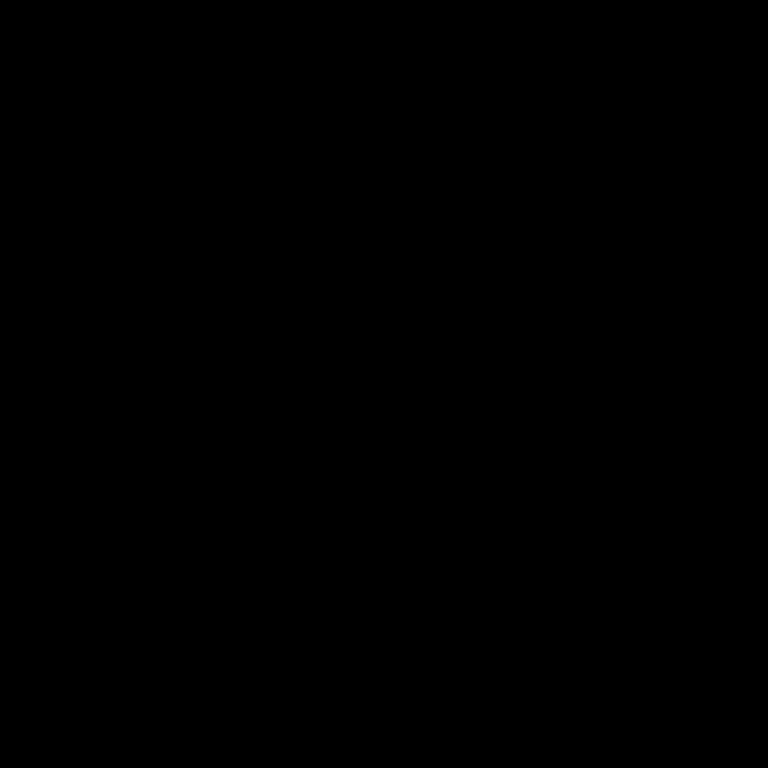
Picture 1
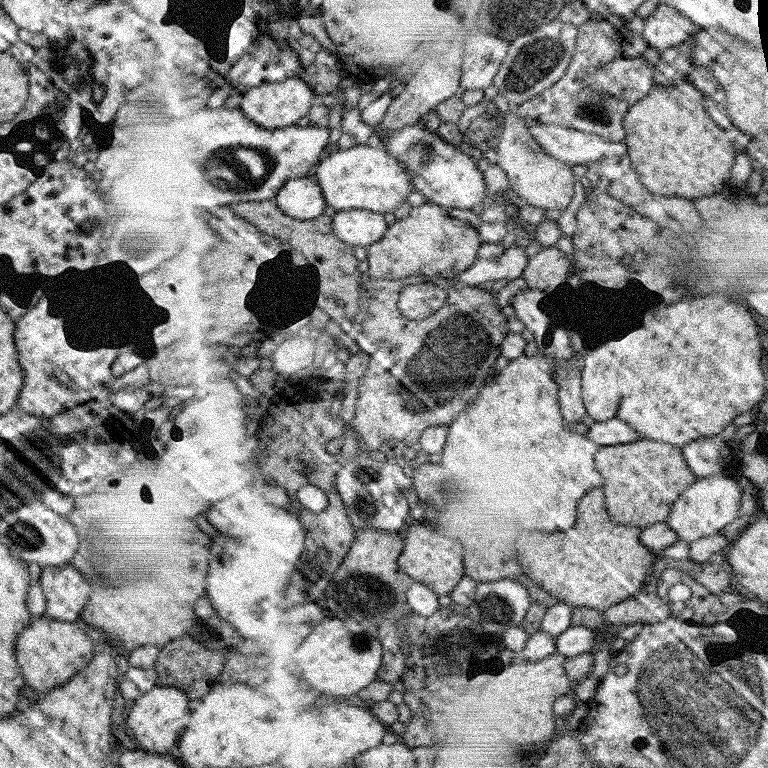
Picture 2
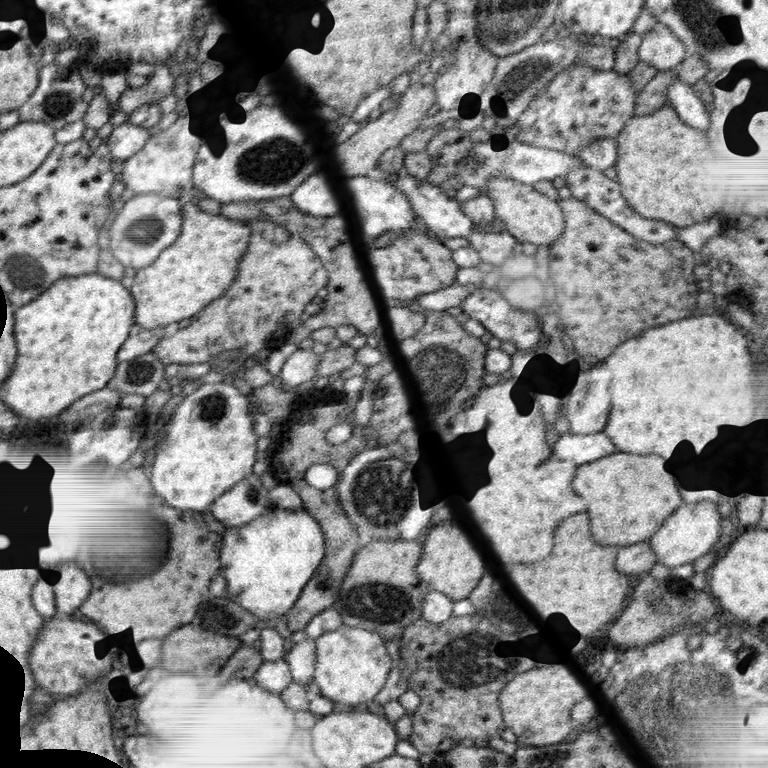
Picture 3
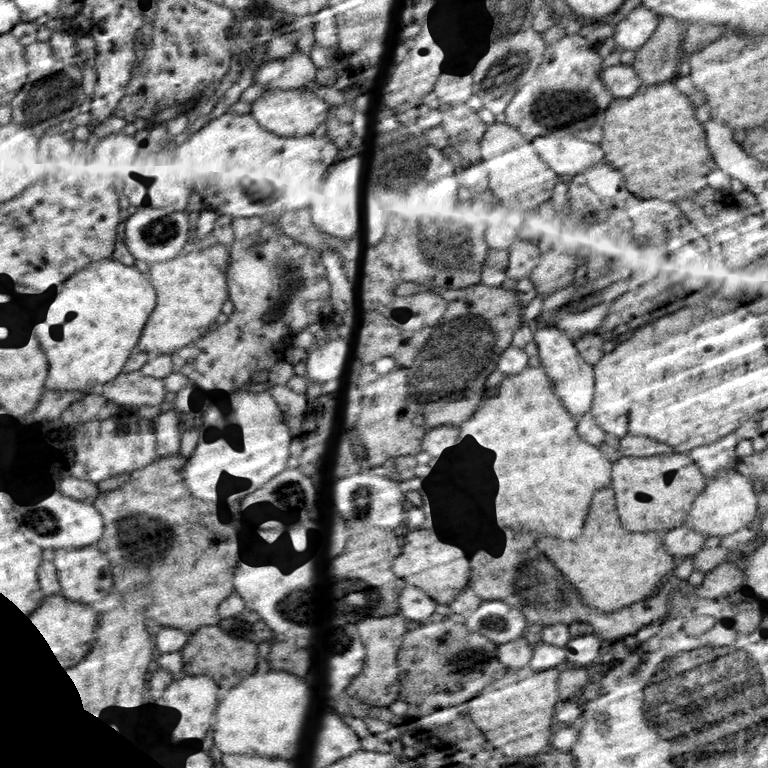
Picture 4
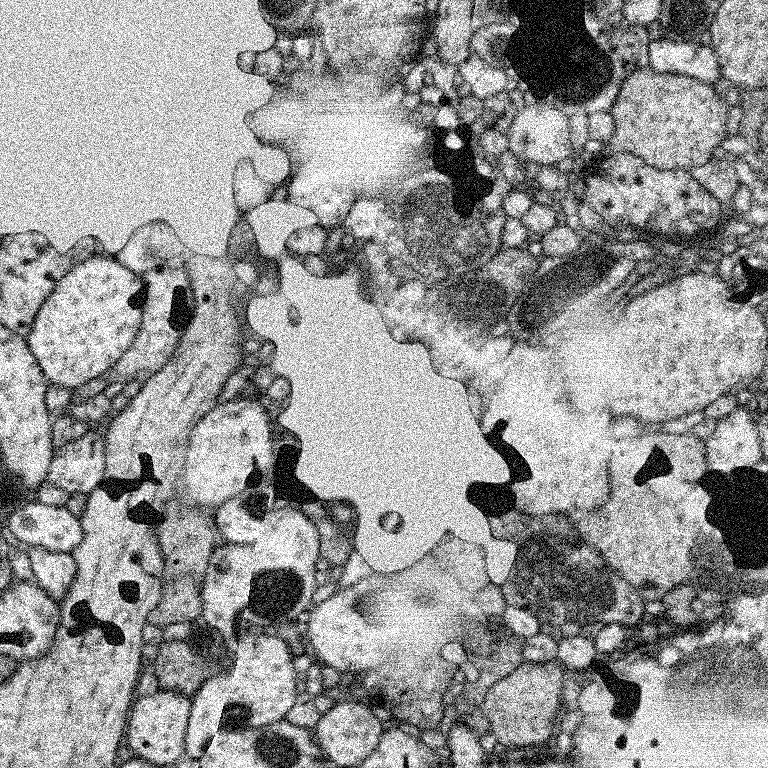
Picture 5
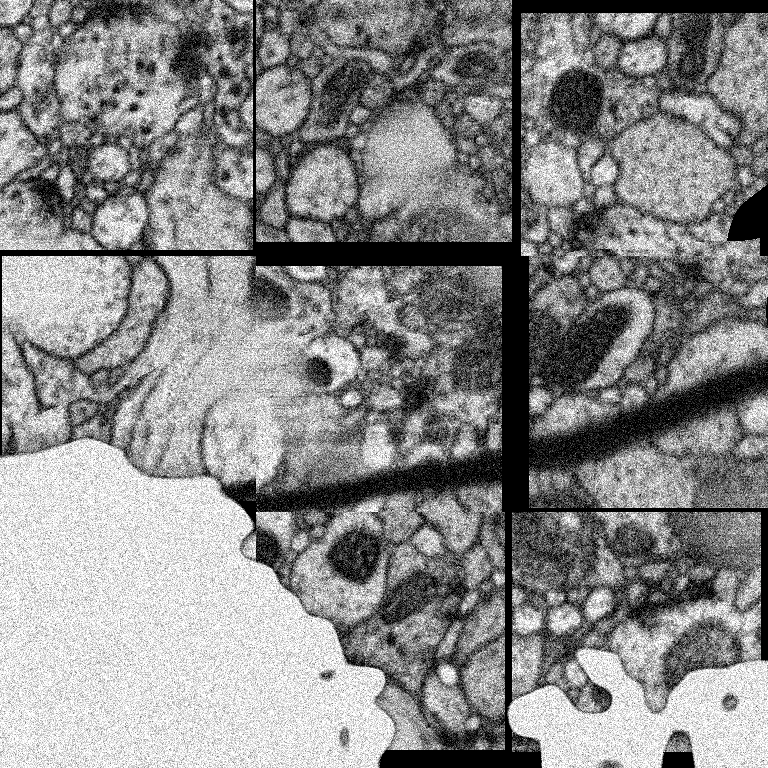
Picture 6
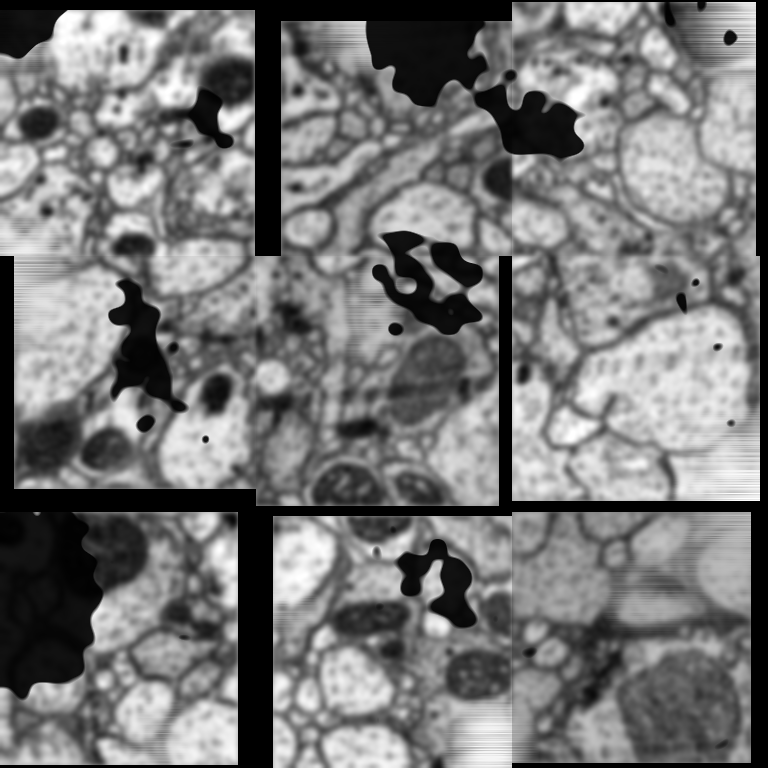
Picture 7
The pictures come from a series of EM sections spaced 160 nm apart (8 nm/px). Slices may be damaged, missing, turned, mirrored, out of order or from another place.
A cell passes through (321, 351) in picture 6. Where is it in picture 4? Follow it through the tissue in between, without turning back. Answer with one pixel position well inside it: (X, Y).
(327, 364)

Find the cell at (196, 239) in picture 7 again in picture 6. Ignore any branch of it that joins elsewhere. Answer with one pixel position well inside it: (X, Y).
(151, 286)

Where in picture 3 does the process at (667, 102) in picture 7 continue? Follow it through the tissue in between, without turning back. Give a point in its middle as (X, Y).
(690, 108)

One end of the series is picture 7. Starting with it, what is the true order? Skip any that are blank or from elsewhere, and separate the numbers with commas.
7, 3, 2, 4, 5, 6

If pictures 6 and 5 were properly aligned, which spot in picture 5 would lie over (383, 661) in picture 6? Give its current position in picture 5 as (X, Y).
(400, 696)

